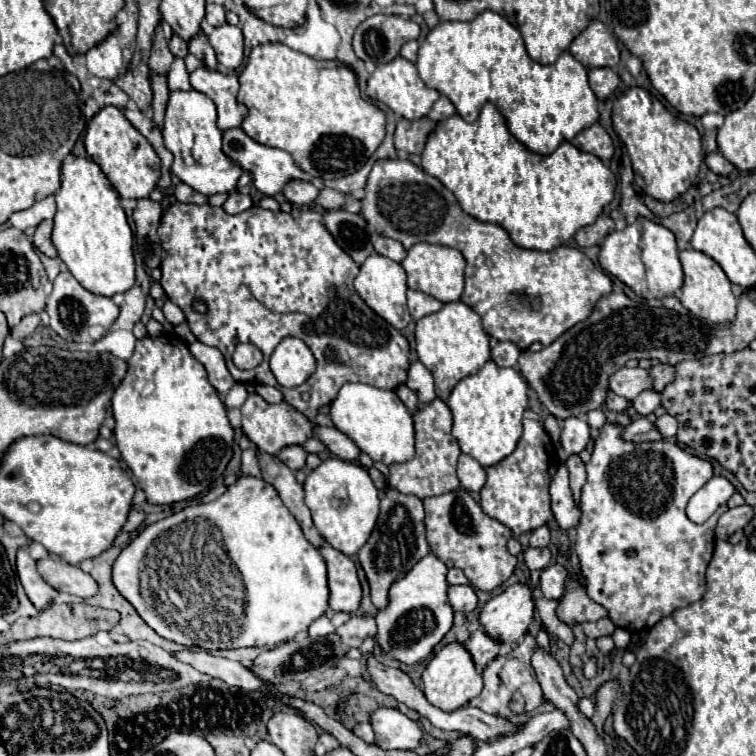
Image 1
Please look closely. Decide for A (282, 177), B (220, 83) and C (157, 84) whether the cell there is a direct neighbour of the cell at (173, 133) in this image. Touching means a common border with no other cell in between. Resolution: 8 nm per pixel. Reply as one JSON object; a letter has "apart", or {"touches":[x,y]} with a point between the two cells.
{"A":{"touches":[228,156]},"B":{"touches":[214,106]},"C":{"touches":[165,109]}}

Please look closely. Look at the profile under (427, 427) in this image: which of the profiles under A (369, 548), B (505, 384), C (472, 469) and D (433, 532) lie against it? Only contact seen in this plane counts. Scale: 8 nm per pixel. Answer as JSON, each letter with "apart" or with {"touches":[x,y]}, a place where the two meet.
{"A":{"touches":[402,492]},"B":{"touches":[452,427]},"C":{"touches":[456,471]},"D":{"touches":[441,494]}}

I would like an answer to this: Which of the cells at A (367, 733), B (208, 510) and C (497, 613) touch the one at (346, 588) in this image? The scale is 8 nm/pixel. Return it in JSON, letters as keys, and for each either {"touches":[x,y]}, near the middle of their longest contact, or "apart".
{"A":"apart","B":{"touches":[326,576]},"C":"apart"}

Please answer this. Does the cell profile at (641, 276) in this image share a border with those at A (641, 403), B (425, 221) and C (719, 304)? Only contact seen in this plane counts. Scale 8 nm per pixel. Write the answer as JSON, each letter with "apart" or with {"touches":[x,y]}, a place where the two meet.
{"A":"apart","B":{"touches":[605,271]},"C":{"touches":[682,272]}}

